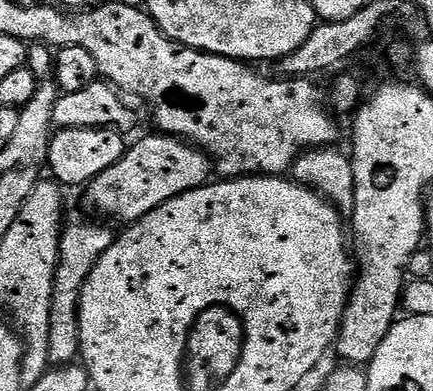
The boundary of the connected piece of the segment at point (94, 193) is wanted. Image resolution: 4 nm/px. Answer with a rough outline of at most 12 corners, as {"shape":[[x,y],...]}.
{"shape":[[131,144],[83,188],[84,207],[131,225],[209,182],[199,147]]}

